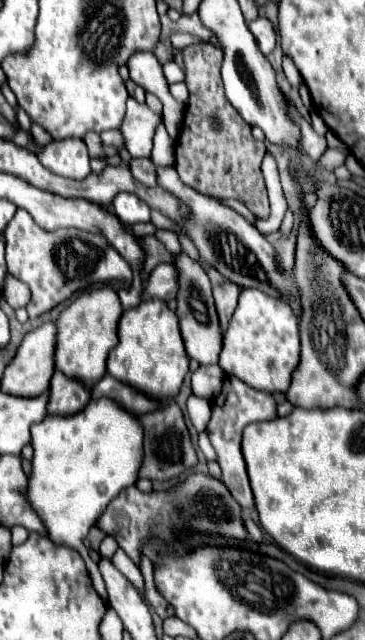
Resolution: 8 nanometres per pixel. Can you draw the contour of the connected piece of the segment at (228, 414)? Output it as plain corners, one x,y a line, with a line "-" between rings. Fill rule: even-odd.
236,376
224,378
222,392
220,392
218,400
212,402
212,416
206,426
206,432
218,454
218,464
222,468
222,482
232,492
234,500
238,504
242,504
242,508
248,508
248,510
254,508
254,496
252,496
252,488
250,488
250,480
248,480
248,472
246,472
246,462
242,456
242,430
244,430
244,426
248,426
252,422
274,420
274,418
278,418
278,412
276,412
276,402
272,402
270,392
250,388
248,384
242,384
242,380
238,380

